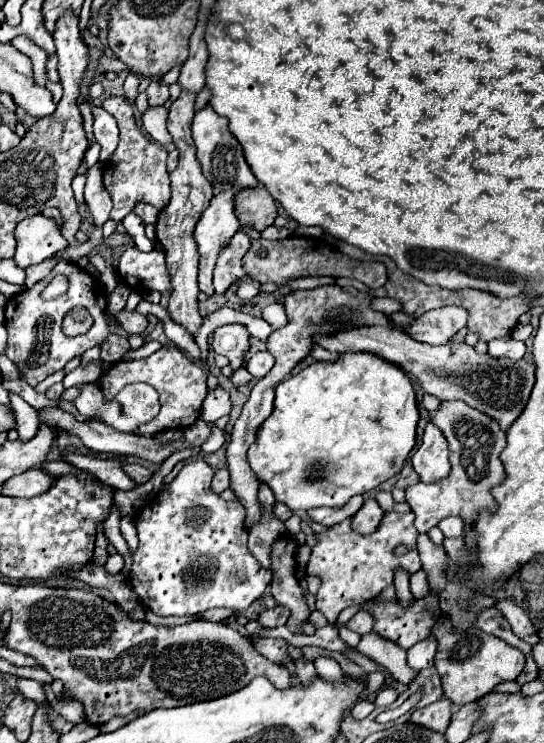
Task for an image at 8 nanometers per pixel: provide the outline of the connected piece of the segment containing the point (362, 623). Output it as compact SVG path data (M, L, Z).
M359 610L345 626L351 628L351 630L355 630L355 632L359 632L359 634L365 634L365 632L373 630L373 624L375 624L373 614L367 612L367 610Z

